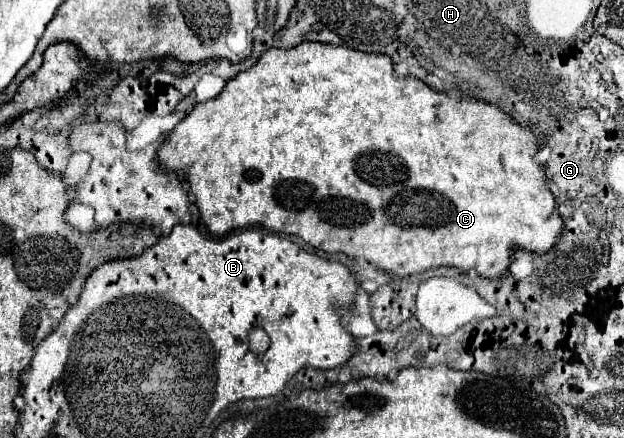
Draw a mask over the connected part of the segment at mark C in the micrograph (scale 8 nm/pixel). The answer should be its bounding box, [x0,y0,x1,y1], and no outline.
[159,42,563,278]

